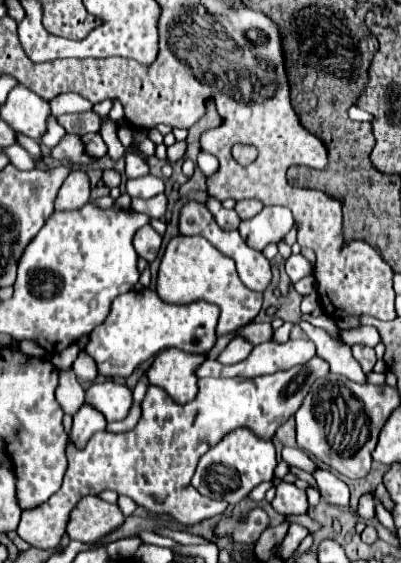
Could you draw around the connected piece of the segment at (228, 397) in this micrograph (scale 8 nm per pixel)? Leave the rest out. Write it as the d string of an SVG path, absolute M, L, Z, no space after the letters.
M314 355L306 365L274 375L254 379L198 379L198 395L186 405L174 403L166 391L150 385L142 401L138 425L132 431L112 435L110 451L66 451L68 471L60 491L36 507L36 511L22 513L18 535L32 547L58 547L66 531L68 515L76 503L86 495L98 495L108 489L132 497L140 507L146 507L152 513L168 513L184 525L222 515L228 507L226 501L202 497L190 485L198 459L208 447L214 447L214 443L238 427L250 429L260 439L272 439L276 429L298 411L306 391L310 391L310 383L314 383L316 377L326 375L330 375L328 363Z

